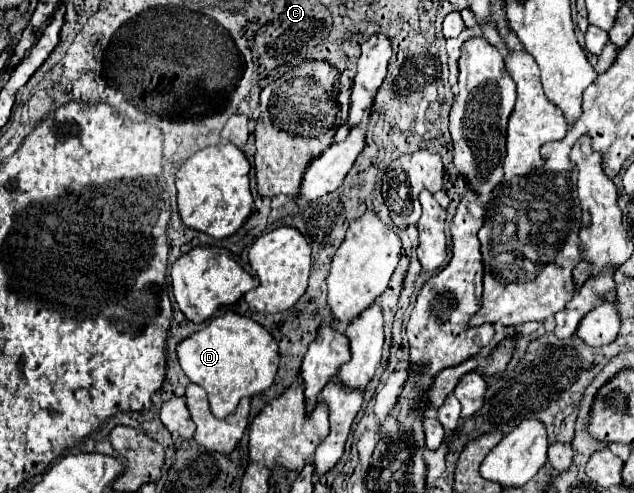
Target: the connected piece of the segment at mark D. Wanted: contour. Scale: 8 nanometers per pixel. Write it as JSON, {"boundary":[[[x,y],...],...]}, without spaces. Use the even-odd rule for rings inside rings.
{"boundary":[[[235,311],[223,313],[205,329],[183,339],[177,347],[177,355],[185,375],[207,391],[211,411],[219,419],[235,413],[243,397],[253,397],[269,389],[275,381],[281,359],[273,335],[257,321]]]}

